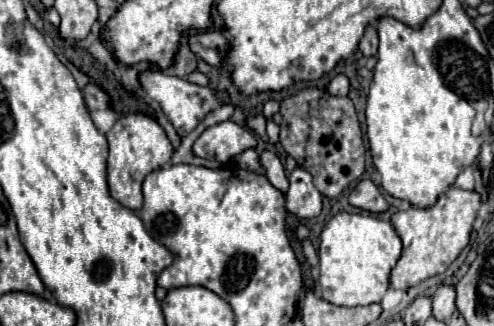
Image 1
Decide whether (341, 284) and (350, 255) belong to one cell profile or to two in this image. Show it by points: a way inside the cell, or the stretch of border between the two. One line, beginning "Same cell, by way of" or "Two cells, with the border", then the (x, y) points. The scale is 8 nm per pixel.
Same cell, by way of (353, 273)

